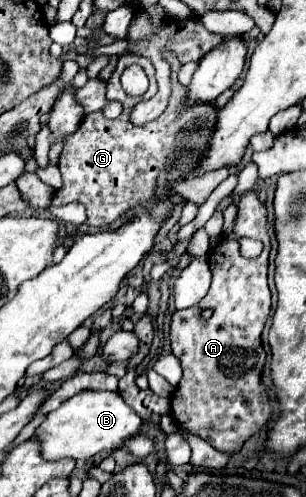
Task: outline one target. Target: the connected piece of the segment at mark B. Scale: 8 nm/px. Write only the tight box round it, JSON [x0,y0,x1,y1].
[34,392,140,462]

